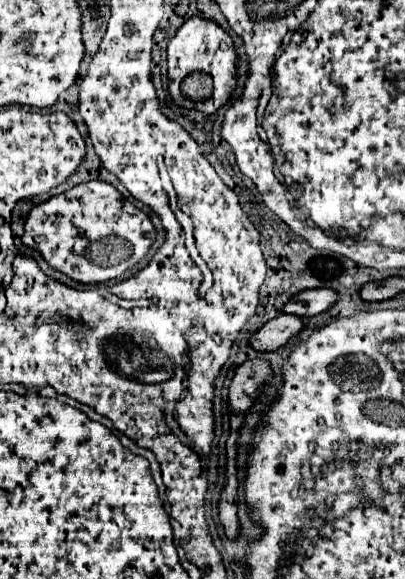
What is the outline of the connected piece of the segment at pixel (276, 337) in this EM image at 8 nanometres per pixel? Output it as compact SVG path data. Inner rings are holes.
M279 314L261 326L259 332L251 336L251 346L259 352L273 352L285 346L293 336L297 336L305 328L303 318L295 314Z

